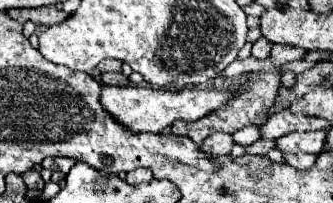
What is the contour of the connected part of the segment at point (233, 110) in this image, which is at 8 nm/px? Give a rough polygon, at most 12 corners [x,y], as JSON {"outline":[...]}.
{"outline":[[252,71],[216,113],[176,121],[172,133],[200,145],[268,119],[280,73]]}

